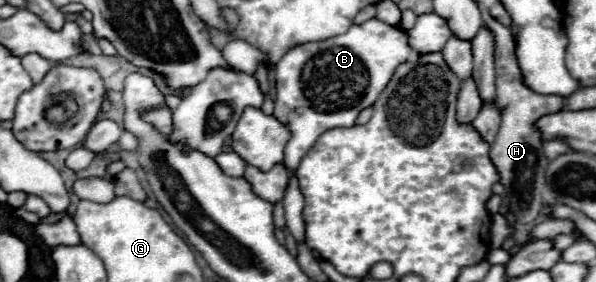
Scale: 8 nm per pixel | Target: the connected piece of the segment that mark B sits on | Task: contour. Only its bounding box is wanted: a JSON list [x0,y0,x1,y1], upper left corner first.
[273,18,409,170]

